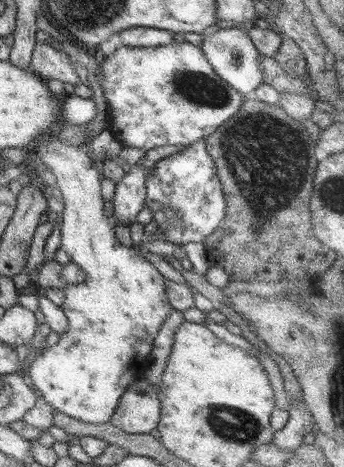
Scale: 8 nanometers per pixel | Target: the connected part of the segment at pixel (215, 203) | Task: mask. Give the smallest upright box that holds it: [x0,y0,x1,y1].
[145,138,226,246]

